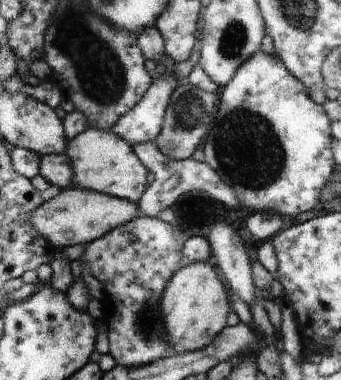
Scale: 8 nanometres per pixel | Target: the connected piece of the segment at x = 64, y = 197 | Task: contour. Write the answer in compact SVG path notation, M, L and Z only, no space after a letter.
M72 186L62 189L55 197L34 209L30 213L30 224L38 236L44 237L57 250L62 251L68 245L94 242L109 230L123 226L139 215L138 205L132 201Z

